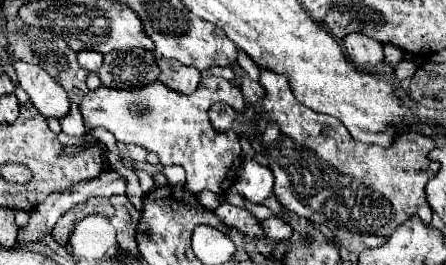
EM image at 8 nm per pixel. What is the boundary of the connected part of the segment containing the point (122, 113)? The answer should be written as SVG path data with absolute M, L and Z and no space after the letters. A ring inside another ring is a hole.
M204 76L194 94L178 94L160 80L146 84L136 90L116 90L100 86L98 90L88 92L82 100L82 116L90 128L106 128L122 144L136 144L148 152L156 152L162 166L182 166L186 170L186 188L198 196L202 190L214 194L224 194L232 188L238 178L238 168L242 164L242 148L234 132L218 132L210 124L208 110L216 102L226 102L234 110L242 112L244 98L236 84Z

